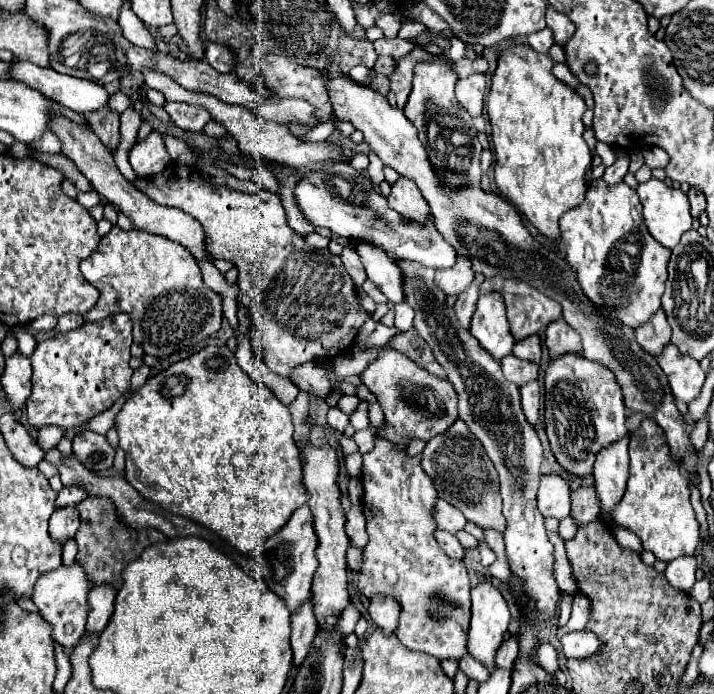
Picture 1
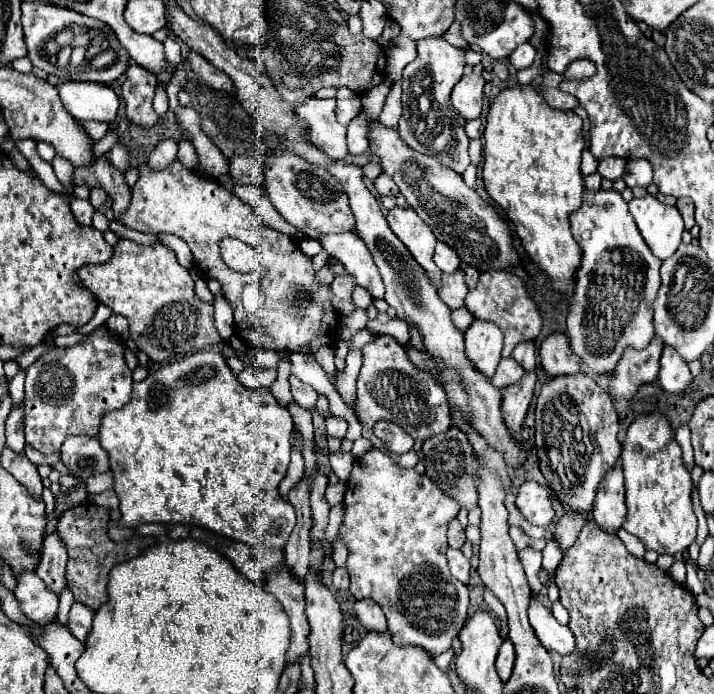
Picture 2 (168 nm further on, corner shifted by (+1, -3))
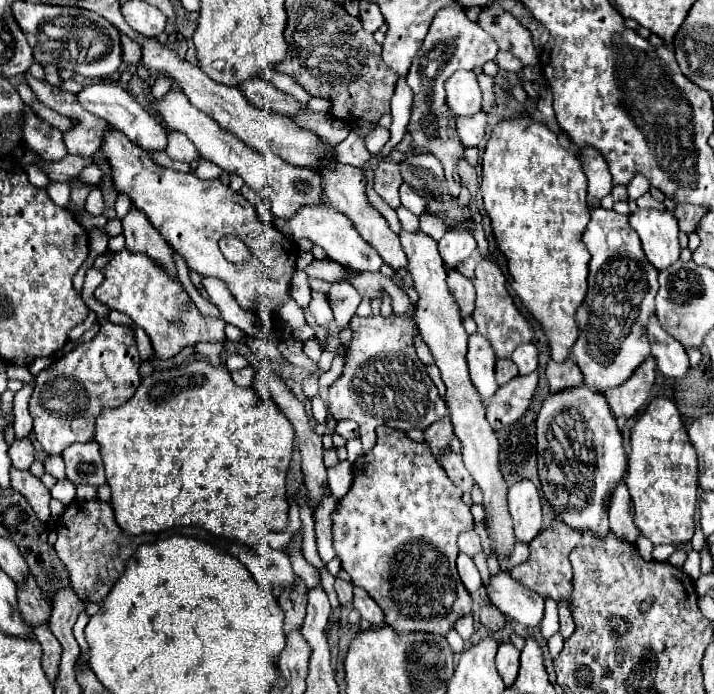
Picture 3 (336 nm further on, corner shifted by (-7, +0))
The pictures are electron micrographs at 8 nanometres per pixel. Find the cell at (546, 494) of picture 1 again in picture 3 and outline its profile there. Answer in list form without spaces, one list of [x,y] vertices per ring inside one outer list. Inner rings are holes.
[[[519,481],[507,489],[507,505],[515,539],[529,543],[541,531],[541,491],[531,481]]]

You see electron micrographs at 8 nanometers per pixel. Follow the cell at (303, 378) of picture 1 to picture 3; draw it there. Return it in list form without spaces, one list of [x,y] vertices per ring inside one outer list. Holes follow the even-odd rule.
[[[245,367],[245,369],[241,369],[241,371],[231,371],[231,379],[233,379],[239,387],[253,387],[255,369],[253,369],[253,367]]]

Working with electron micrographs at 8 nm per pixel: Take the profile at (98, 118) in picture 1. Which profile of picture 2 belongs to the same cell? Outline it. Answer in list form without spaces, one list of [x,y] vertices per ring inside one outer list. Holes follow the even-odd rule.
[[[107,154],[99,156],[97,158],[97,164],[93,168],[89,168],[89,172],[85,172],[85,168],[81,170],[75,170],[77,176],[75,176],[75,186],[89,186],[93,188],[93,184],[101,184],[101,188],[107,190],[107,194],[111,196],[111,202],[113,202],[113,214],[115,214],[115,220],[119,220],[119,214],[127,208],[129,204],[129,186],[123,178],[123,172],[119,168],[115,168]]]

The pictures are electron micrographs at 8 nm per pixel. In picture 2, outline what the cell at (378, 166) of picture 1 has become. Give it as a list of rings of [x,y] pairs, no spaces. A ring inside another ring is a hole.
[[[381,172],[381,174],[373,180],[373,186],[375,186],[375,190],[377,190],[379,196],[383,196],[383,194],[387,194],[387,196],[395,196],[395,194],[399,192],[397,186],[395,186],[395,182],[393,182],[393,178],[387,176],[385,172]]]

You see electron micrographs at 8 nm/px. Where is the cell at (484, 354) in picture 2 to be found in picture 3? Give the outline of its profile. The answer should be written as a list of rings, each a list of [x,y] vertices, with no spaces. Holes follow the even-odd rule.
[[[479,333],[469,337],[467,365],[469,365],[469,377],[479,393],[479,399],[483,403],[489,403],[499,385],[493,377],[493,365],[495,365],[493,349],[489,349],[489,343]]]

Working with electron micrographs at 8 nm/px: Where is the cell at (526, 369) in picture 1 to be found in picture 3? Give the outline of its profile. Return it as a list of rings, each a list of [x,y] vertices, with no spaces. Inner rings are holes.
[[[497,359],[495,373],[497,373],[497,383],[505,385],[513,377],[517,377],[517,365],[513,365],[511,359]]]

